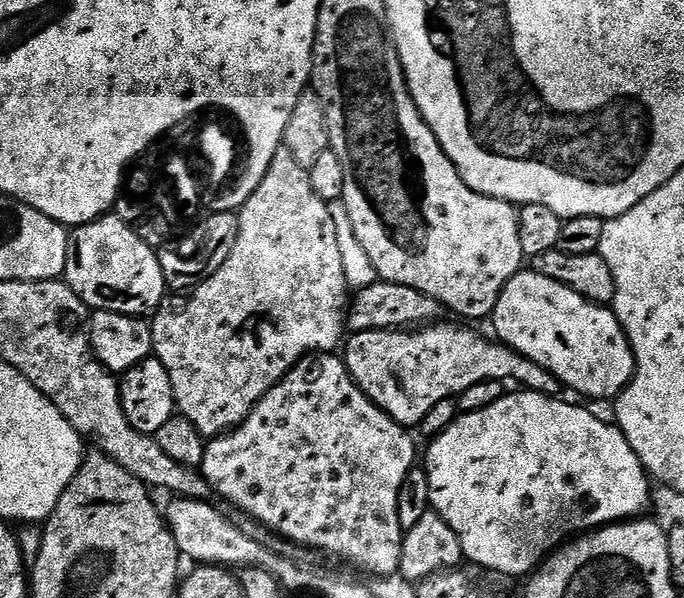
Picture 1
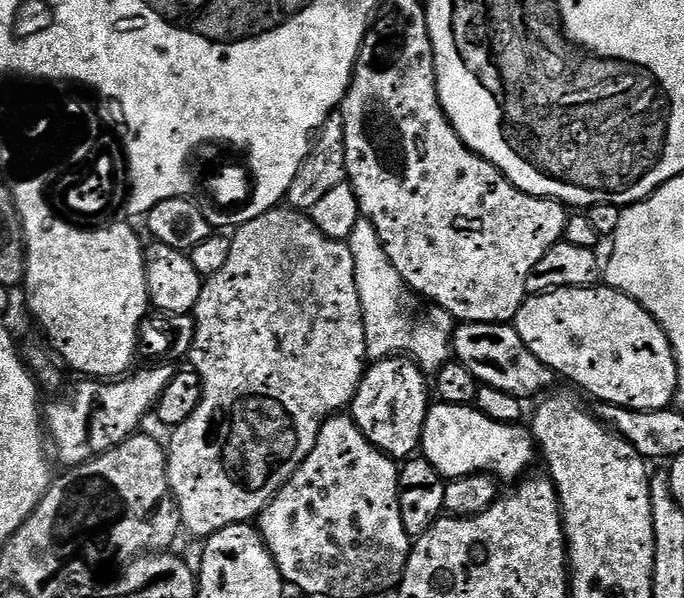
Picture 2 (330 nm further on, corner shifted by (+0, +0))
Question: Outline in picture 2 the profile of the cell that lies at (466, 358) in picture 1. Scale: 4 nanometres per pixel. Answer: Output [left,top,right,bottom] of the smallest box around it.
[350,355,430,462]

